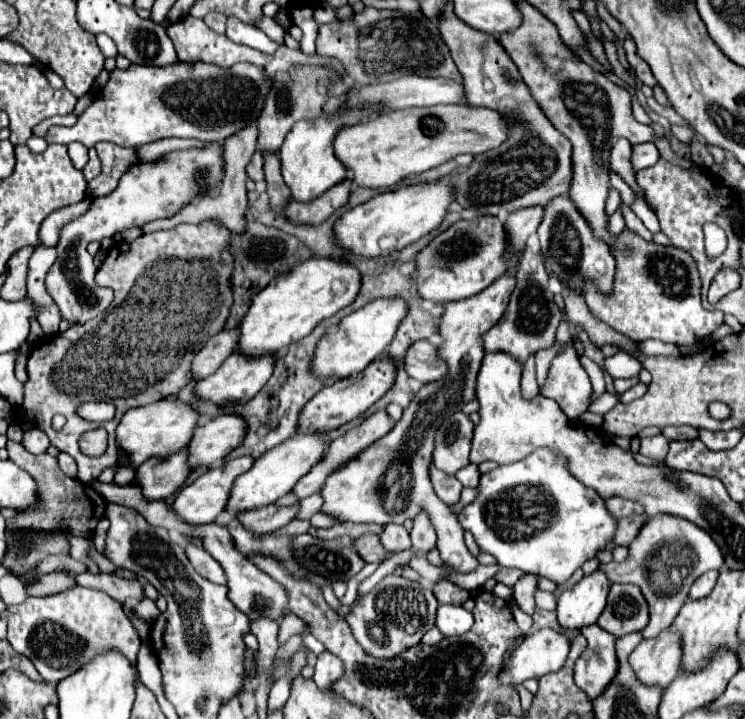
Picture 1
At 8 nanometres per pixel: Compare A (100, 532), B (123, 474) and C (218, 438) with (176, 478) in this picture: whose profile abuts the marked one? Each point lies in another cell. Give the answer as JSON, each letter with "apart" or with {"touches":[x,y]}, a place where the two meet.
{"A":"apart","B":{"touches":[134,476]},"C":{"touches":[187,462]}}

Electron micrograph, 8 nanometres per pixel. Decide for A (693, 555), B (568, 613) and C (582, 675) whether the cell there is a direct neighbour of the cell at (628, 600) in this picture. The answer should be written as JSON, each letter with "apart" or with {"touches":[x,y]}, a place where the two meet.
{"A":{"touches":[641,593]},"B":{"touches":[605,603]},"C":{"touches":[606,630]}}

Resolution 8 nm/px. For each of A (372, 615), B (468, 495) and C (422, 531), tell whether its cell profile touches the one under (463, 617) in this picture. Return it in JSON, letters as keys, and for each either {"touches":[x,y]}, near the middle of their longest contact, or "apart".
{"A":{"touches":[435,615]},"B":"apart","C":"apart"}

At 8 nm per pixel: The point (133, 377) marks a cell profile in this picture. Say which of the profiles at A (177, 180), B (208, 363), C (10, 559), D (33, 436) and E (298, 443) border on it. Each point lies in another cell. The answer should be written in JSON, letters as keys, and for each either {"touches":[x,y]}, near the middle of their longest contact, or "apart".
{"A":{"touches":[96,315]},"B":{"touches":[198,351]},"C":{"touches":[82,482]},"D":{"touches":[43,432]},"E":"apart"}

